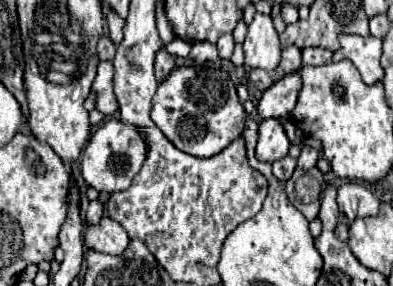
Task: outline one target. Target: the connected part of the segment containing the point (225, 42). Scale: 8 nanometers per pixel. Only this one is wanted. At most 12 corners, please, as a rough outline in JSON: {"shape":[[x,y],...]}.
{"shape":[[232,34],[216,42],[220,58],[230,58],[234,50]]}

